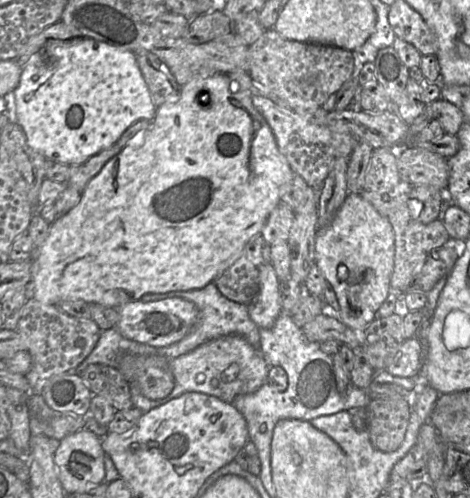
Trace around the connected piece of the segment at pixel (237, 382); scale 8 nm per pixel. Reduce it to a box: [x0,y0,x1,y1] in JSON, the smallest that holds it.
[129,335,271,413]

